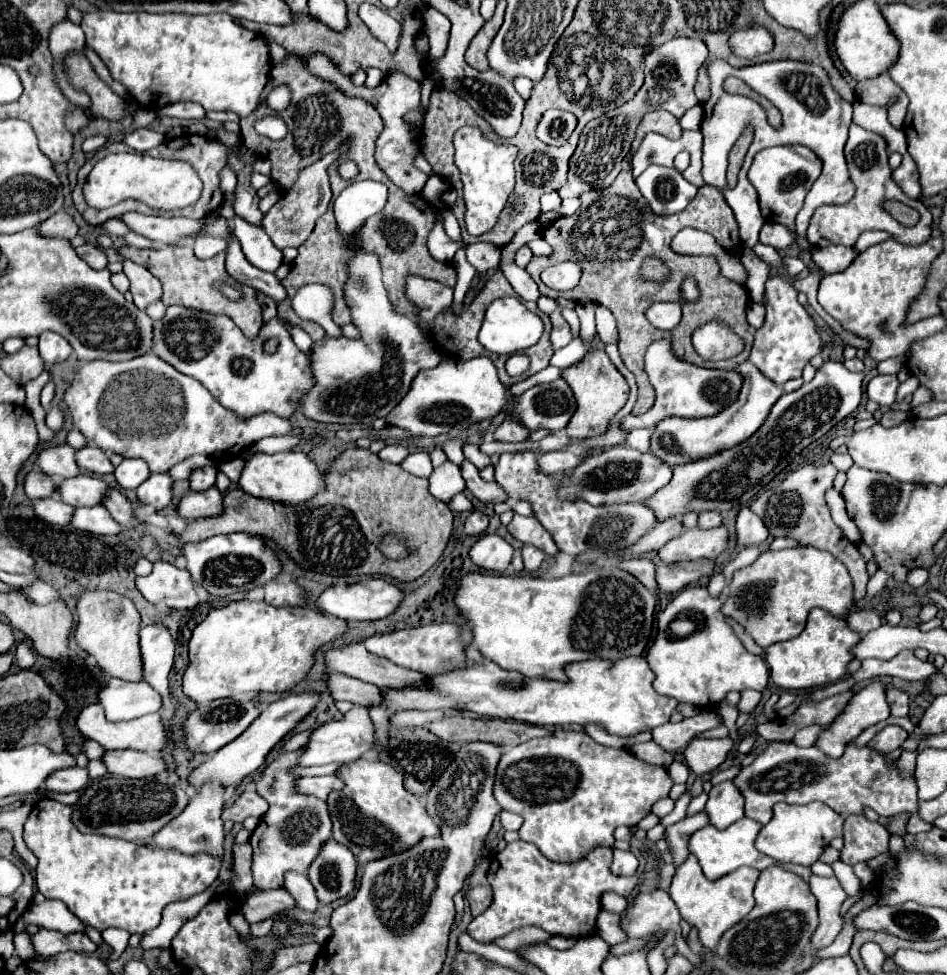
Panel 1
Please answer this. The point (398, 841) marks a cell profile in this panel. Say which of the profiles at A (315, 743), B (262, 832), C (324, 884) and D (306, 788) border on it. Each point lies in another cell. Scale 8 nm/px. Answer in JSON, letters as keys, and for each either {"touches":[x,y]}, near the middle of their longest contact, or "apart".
{"A":{"touches":[354,760]},"B":{"touches":[330,817]},"C":{"touches":[347,848]},"D":{"touches":[336,789]}}

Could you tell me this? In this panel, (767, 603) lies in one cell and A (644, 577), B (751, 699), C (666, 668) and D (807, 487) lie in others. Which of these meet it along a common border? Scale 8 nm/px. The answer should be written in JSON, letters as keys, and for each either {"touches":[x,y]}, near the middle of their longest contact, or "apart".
{"A":"apart","B":"apart","C":{"touches":[722,605]},"D":{"touches":[837,560]}}

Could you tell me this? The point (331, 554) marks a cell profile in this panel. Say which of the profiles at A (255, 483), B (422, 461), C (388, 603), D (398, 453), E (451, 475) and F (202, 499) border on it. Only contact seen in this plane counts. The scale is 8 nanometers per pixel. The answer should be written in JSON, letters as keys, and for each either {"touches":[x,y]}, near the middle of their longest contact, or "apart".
{"A":{"touches":[285,503]},"B":{"touches":[411,473]},"C":{"touches":[375,576]},"D":{"touches":[385,461]},"E":{"touches":[433,495]},"F":{"touches":[211,515]}}

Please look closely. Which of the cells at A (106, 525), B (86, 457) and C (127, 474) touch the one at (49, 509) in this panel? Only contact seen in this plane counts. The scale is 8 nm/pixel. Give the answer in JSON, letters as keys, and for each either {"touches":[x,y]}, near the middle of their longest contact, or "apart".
{"A":{"touches":[71,516]},"B":"apart","C":"apart"}

